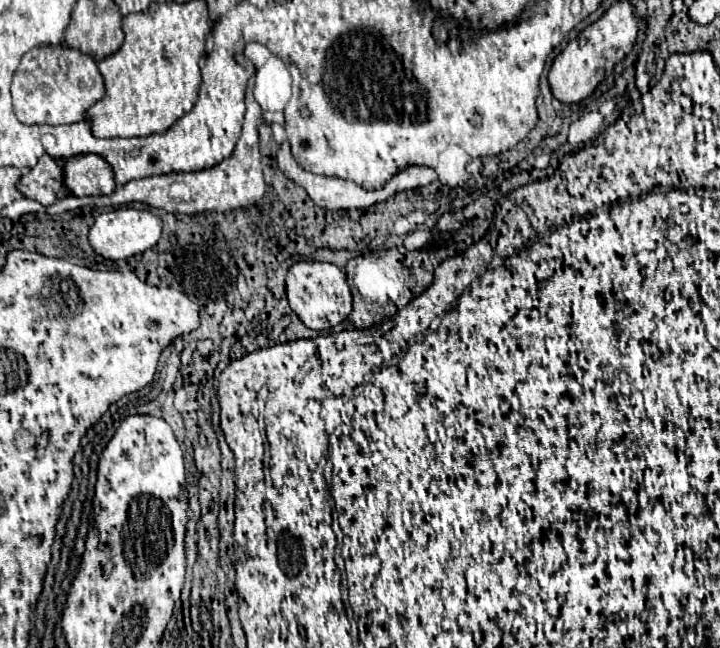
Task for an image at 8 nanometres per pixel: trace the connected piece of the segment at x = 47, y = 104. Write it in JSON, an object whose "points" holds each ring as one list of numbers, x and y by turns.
{"points":[[39,45,21,59,11,83,15,115,27,125,69,125,83,121,87,109,105,95,105,83,97,61,77,49,57,45]]}

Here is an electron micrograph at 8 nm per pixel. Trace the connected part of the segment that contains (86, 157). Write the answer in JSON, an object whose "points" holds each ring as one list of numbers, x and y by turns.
{"points":[[95,153,75,155,63,167,65,187,77,195,111,195,115,191,113,169,105,157]]}

